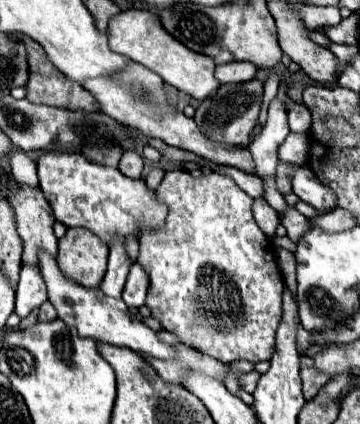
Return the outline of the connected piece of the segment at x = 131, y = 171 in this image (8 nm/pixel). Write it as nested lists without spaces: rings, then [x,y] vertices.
[[[124,151],[124,153],[122,153],[122,159],[120,159],[120,163],[118,163],[118,169],[120,169],[120,173],[124,173],[126,177],[138,179],[138,177],[142,175],[142,165],[144,165],[144,161],[142,161],[142,157],[140,157],[138,153],[134,153],[134,151]]]

